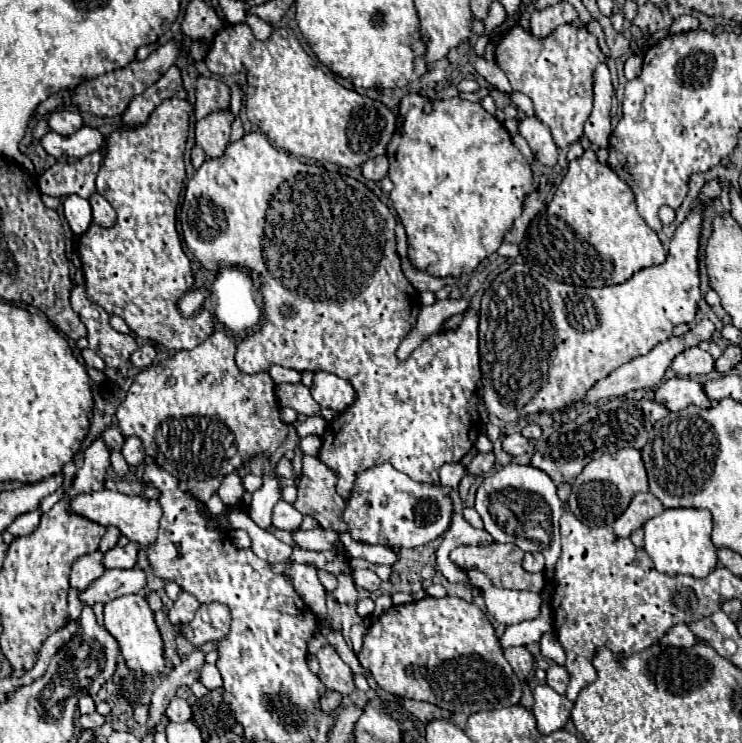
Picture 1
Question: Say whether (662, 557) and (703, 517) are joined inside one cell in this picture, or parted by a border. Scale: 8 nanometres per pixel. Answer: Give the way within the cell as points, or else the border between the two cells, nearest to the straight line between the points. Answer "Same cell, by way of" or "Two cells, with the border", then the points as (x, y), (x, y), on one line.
Same cell, by way of (677, 540), (683, 526)

